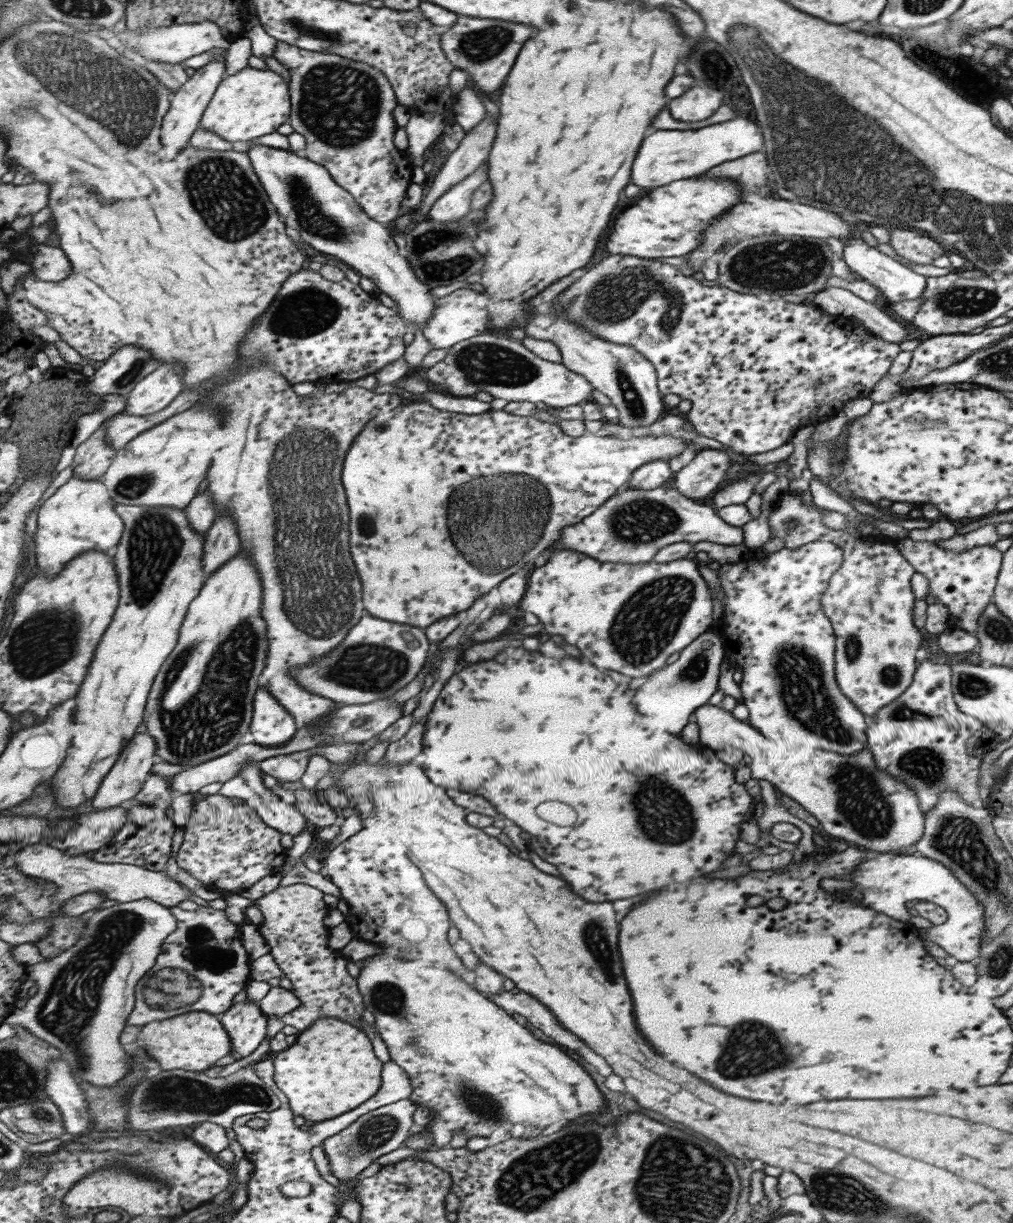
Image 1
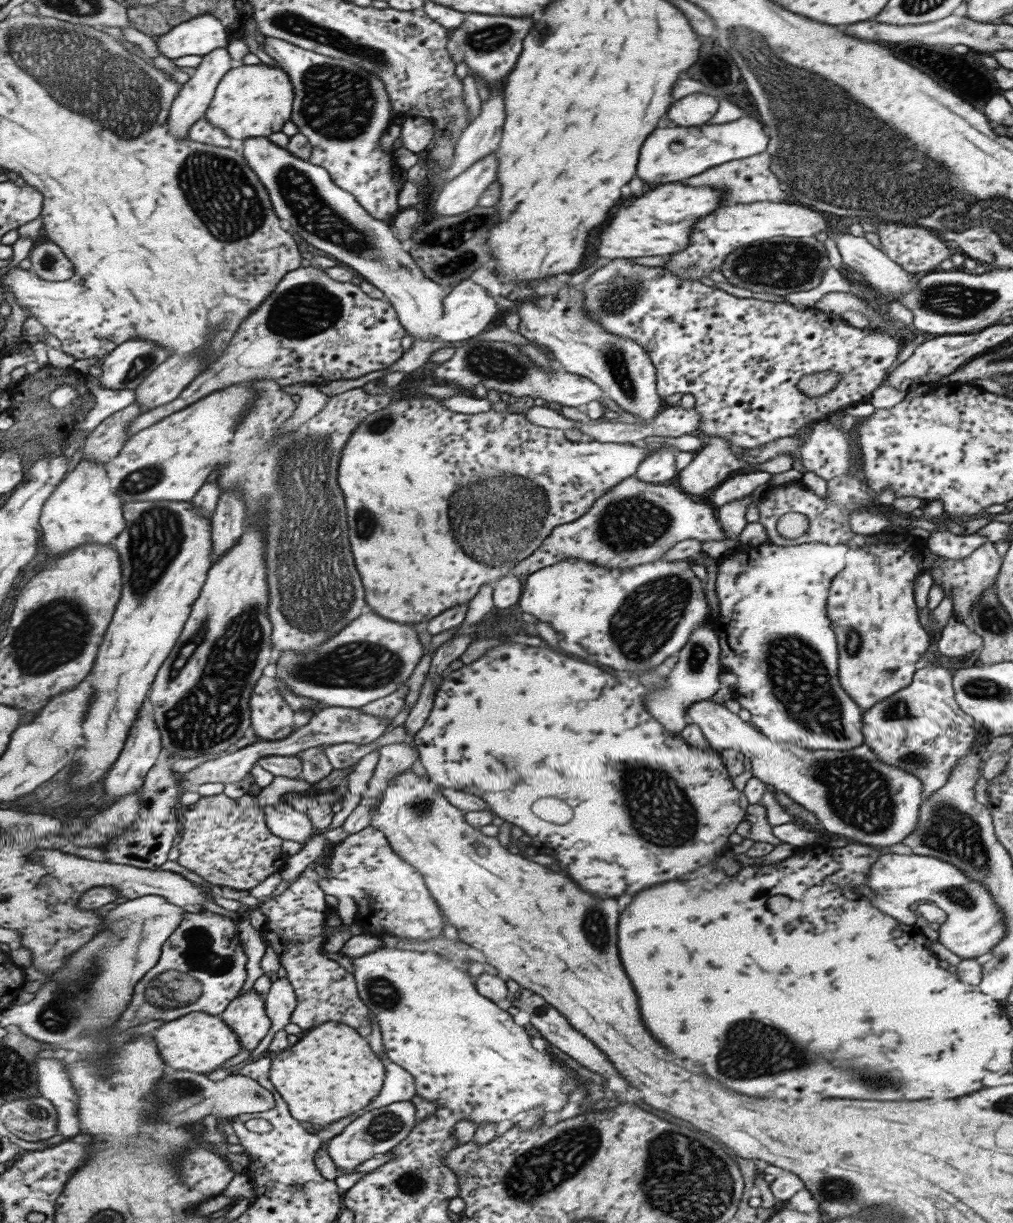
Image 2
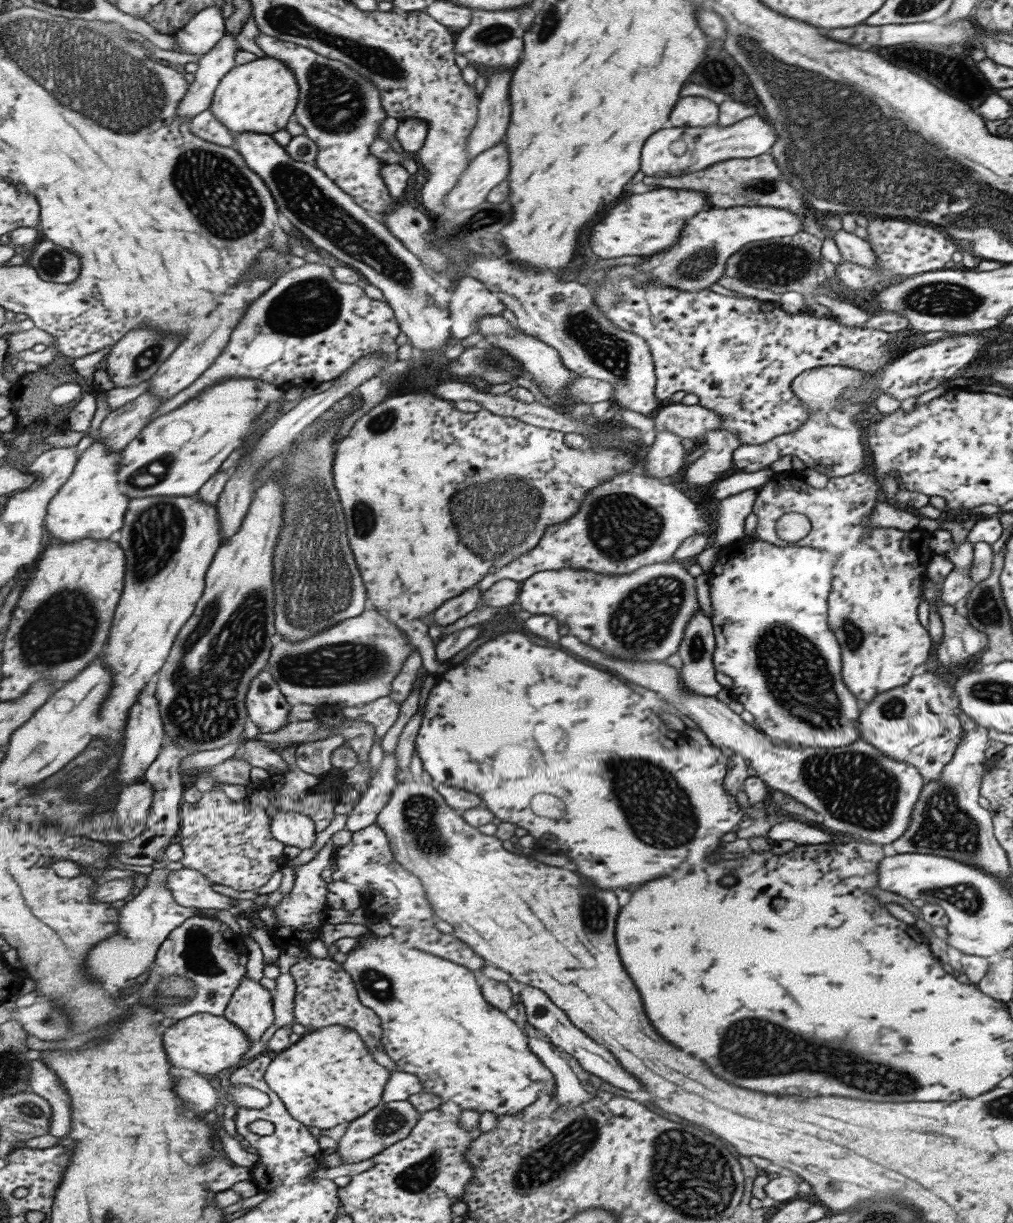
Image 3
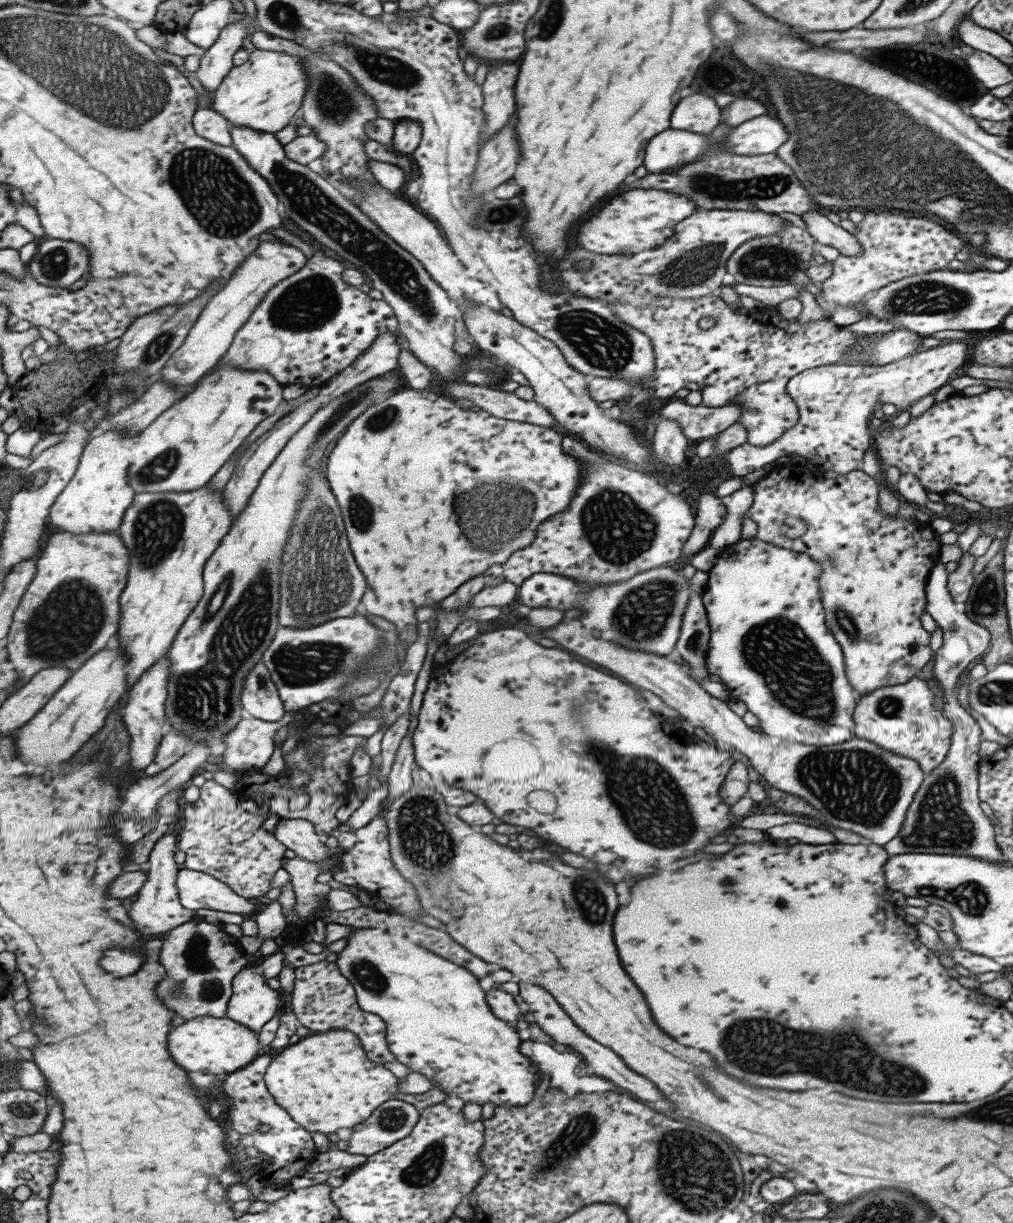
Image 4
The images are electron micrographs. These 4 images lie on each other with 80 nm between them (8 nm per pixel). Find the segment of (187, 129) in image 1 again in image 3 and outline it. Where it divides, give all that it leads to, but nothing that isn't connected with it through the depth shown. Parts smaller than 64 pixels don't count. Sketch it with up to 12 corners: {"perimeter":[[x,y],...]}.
{"perimeter":[[227,33],[199,57],[179,107],[182,119],[210,109],[221,81],[238,66],[237,36]]}

